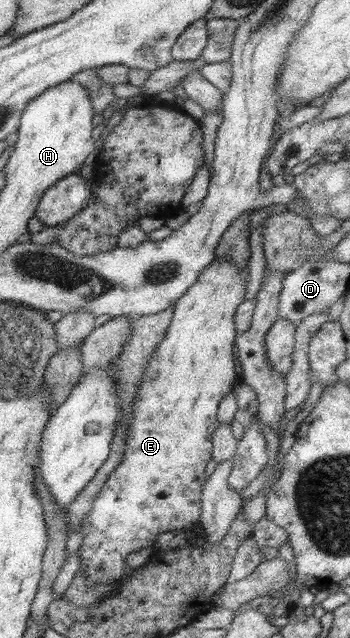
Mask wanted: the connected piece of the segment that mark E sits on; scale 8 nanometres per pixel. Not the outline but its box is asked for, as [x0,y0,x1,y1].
[76,258,247,587]

